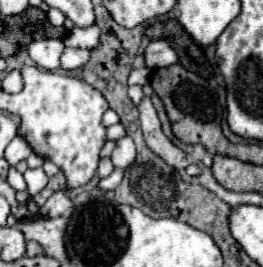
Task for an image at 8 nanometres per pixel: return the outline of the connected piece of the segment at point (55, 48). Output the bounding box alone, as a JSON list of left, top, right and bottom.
[27,38,65,70]

